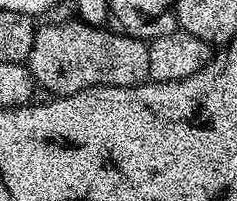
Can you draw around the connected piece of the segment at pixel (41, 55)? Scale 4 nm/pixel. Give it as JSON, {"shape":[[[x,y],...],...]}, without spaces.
{"shape":[[[78,19],[60,25],[40,24],[35,31],[33,51],[25,64],[31,68],[36,86],[44,94],[68,97],[98,85],[129,87],[149,78],[148,42],[139,37],[117,33],[107,27],[87,25]]]}

